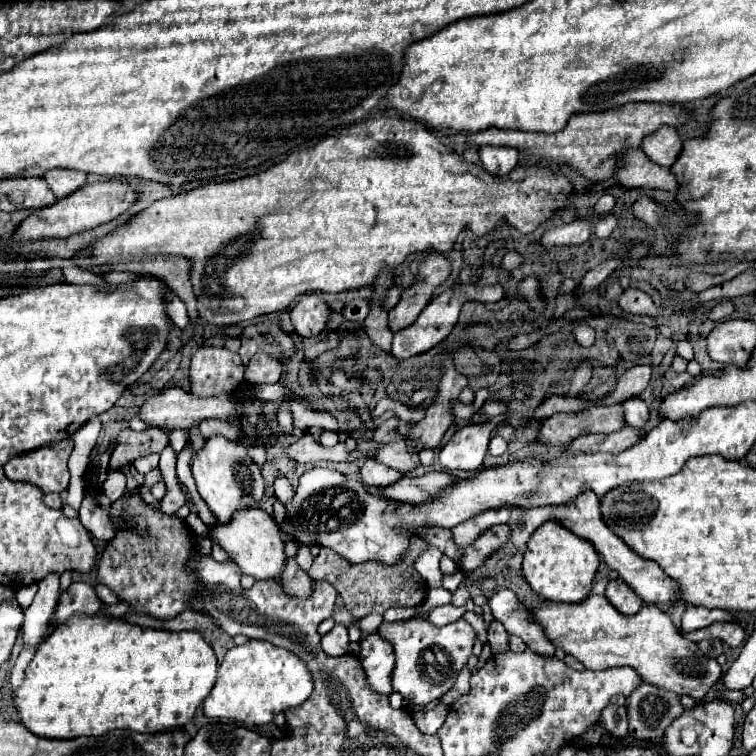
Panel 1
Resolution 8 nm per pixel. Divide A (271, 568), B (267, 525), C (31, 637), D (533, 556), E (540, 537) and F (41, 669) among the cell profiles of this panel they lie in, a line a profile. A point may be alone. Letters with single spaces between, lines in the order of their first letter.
A B
C
D E
F

